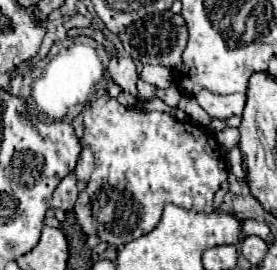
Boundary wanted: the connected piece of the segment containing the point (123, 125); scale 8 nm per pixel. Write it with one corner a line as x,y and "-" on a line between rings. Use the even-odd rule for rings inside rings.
109,95
89,103
83,119
83,141
95,155
91,179
75,203
77,223
85,235
97,235
119,249
149,233
169,203
195,213
213,211
215,193
229,175
211,131
161,111
123,107

